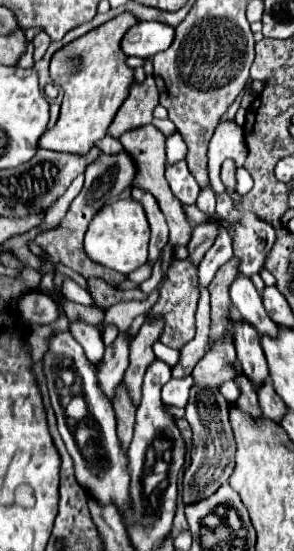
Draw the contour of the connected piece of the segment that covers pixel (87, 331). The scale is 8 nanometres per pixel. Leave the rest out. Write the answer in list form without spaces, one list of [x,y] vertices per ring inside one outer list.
[[[77,318],[77,320],[73,320],[69,324],[69,332],[83,346],[83,350],[85,350],[85,354],[87,354],[87,358],[91,362],[99,362],[103,358],[105,346],[103,346],[101,334],[99,334],[99,330],[95,326],[91,326],[91,324],[83,322],[81,318]]]

